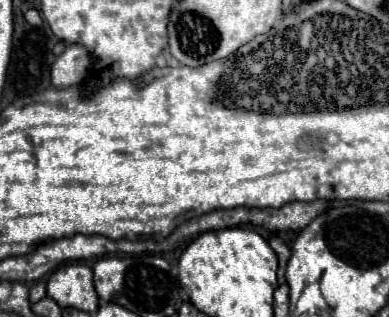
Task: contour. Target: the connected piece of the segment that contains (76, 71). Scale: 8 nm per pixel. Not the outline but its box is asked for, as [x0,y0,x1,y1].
[50,45,92,87]

